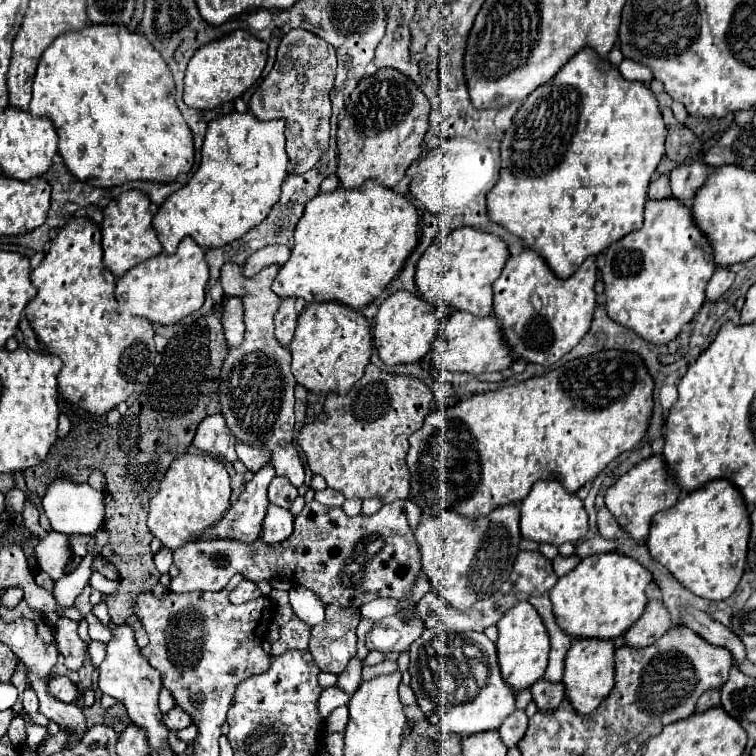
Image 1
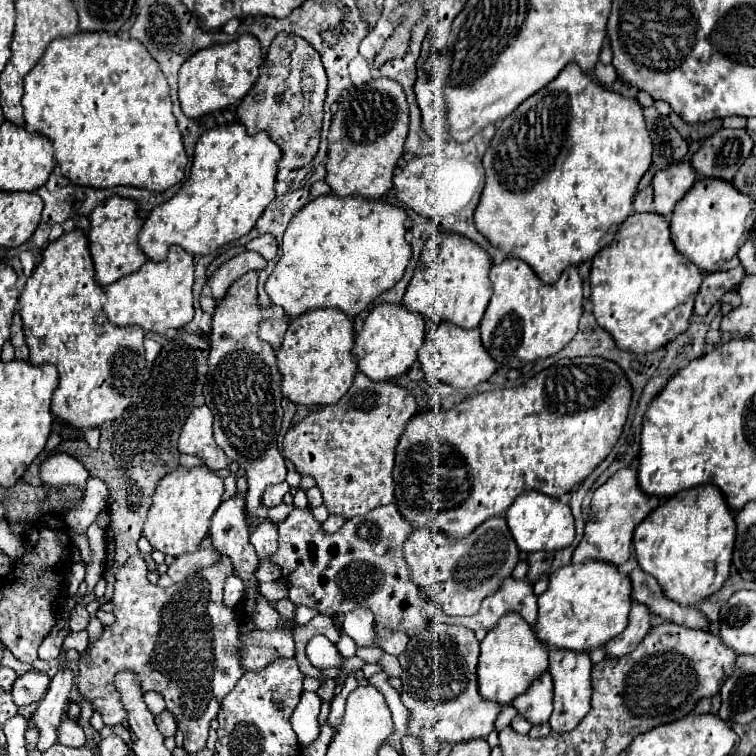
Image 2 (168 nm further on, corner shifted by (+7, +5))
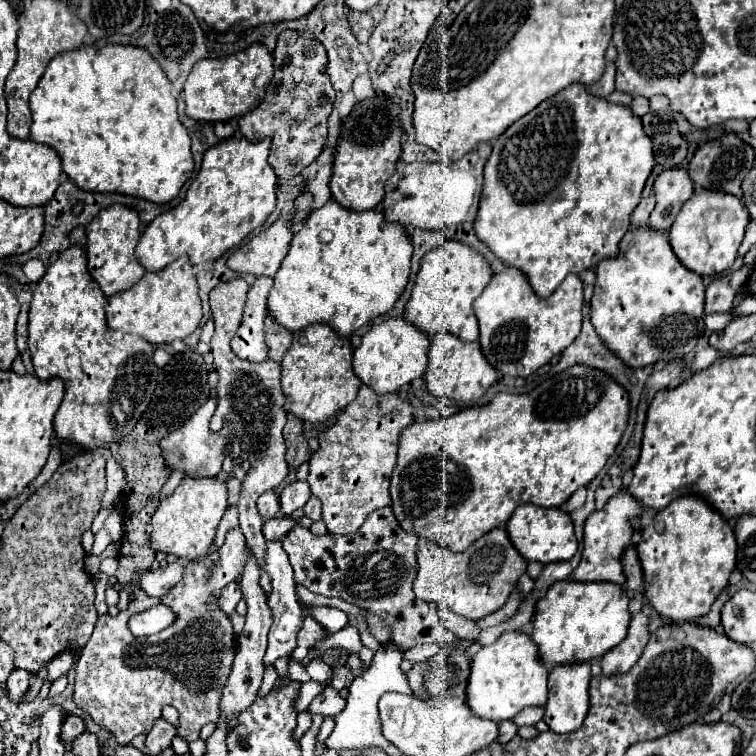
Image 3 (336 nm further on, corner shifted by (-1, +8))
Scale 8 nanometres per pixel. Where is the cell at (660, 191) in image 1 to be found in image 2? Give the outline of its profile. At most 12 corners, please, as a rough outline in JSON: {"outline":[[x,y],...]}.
{"outline":[[652,188],[634,198],[634,212],[652,212]]}

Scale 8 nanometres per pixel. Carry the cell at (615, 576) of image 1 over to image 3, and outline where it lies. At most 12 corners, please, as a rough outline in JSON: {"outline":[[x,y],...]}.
{"outline":[[562,579],[532,641],[556,665],[602,657],[628,633],[624,589]]}

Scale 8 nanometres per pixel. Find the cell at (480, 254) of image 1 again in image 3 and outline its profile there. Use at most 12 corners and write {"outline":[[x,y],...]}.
{"outline":[[462,241],[422,257],[406,319],[478,339],[490,263]]}

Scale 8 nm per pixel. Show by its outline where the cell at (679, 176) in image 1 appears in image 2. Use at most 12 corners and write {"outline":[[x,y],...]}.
{"outline":[[690,162],[658,170],[652,180],[654,212],[668,218],[692,188]]}

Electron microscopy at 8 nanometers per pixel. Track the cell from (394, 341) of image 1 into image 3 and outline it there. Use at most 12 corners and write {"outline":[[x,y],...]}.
{"outline":[[384,317],[354,351],[376,393],[424,375],[428,335]]}

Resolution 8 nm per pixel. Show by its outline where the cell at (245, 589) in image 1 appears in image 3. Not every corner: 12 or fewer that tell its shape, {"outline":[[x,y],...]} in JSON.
{"outline":[[232,583],[220,595],[222,611],[230,615],[236,609],[242,591]]}

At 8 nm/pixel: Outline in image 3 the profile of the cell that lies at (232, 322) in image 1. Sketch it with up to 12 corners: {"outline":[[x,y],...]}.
{"outline":[[290,211],[228,257],[236,273],[274,277],[292,239]]}

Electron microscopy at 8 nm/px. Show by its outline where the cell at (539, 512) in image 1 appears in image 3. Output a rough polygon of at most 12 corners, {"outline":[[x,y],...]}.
{"outline":[[524,503],[506,523],[524,559],[548,565],[578,549],[560,507]]}

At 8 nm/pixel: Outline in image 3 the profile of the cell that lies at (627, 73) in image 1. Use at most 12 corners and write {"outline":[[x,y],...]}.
{"outline":[[606,61],[606,71],[588,93],[608,97],[614,91],[614,61]]}

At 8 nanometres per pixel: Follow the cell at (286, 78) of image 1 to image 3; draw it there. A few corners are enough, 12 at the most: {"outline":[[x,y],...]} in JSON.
{"outline":[[282,31],[266,97],[238,121],[272,137],[278,179],[320,155],[336,99],[320,41]]}

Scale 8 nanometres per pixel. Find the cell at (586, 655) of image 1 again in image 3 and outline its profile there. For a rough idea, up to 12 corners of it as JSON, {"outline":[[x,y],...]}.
{"outline":[[590,663],[552,667],[544,721],[554,733],[582,727]]}

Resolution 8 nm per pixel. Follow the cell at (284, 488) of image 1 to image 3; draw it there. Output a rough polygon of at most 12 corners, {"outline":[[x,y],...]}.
{"outline":[[274,491],[260,495],[262,519],[272,519],[280,511]]}

